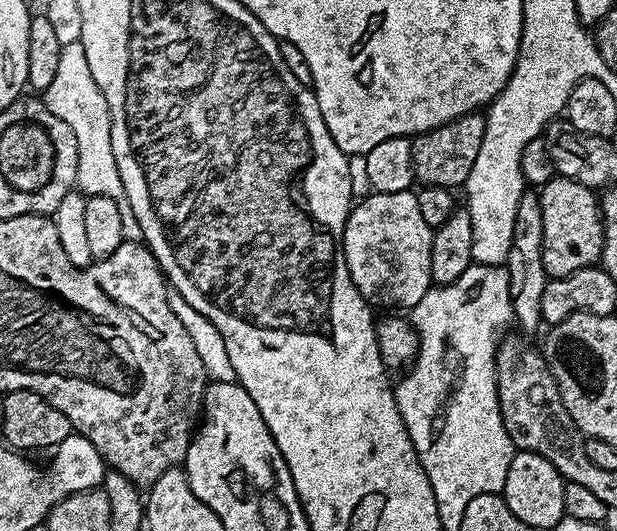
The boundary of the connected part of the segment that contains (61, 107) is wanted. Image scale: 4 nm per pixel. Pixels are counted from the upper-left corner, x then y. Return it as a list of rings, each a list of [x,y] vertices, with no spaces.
[[[80,42],[66,44],[59,54],[59,66],[51,86],[43,93],[45,105],[67,126],[71,126],[71,134],[75,134],[77,143],[77,182],[76,187],[86,197],[106,196],[121,202],[125,200],[123,182],[119,178],[119,166],[115,166],[115,150],[111,150],[111,118],[107,98],[95,86],[95,78],[91,78],[91,66],[87,66],[87,54],[83,54]]]

